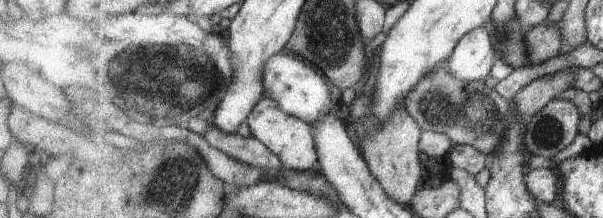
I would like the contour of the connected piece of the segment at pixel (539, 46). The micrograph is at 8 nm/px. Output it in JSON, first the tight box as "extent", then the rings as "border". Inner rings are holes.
{"extent":[524,22,563,65],"border":[[[542,22],[526,32],[524,37],[527,50],[529,50],[529,60],[533,62],[533,65],[547,62],[561,53],[563,46],[561,23]]]}

